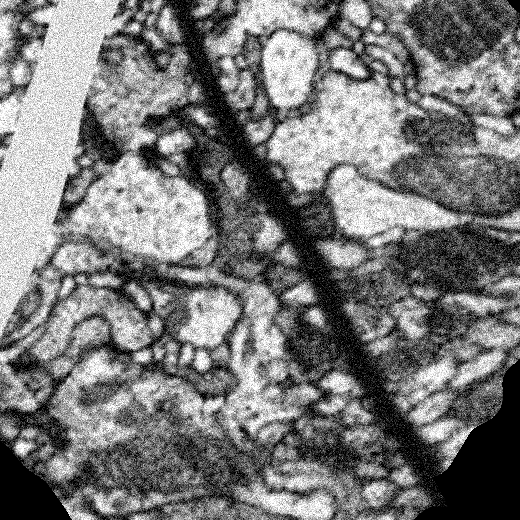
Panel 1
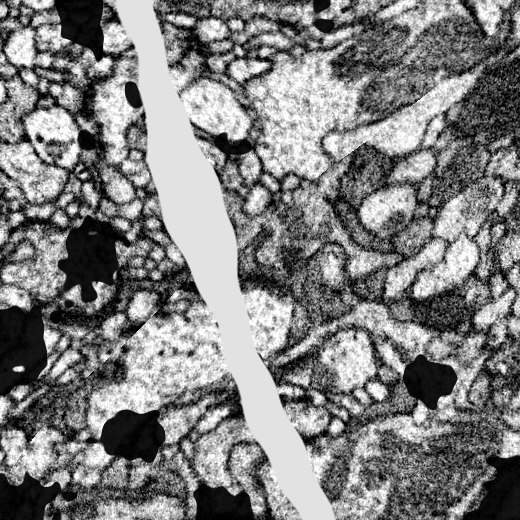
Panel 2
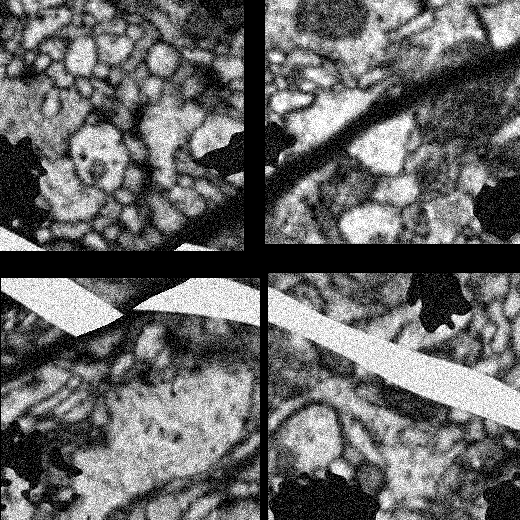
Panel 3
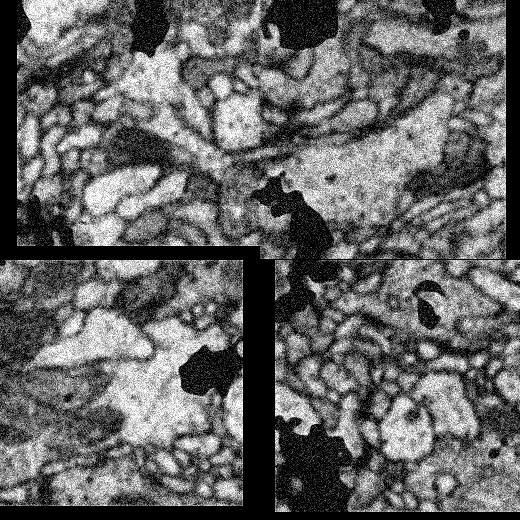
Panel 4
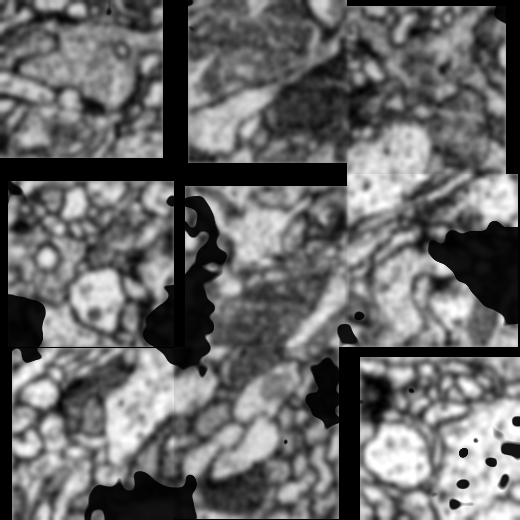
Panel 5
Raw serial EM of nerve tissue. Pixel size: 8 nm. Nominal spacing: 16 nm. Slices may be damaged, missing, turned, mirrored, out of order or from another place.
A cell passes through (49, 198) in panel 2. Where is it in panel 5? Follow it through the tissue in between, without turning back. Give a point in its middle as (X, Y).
(56, 328)

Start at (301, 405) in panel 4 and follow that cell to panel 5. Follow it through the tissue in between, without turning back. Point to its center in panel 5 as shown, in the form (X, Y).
(399, 454)

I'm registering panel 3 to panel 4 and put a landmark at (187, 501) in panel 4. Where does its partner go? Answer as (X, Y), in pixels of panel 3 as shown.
(289, 41)

